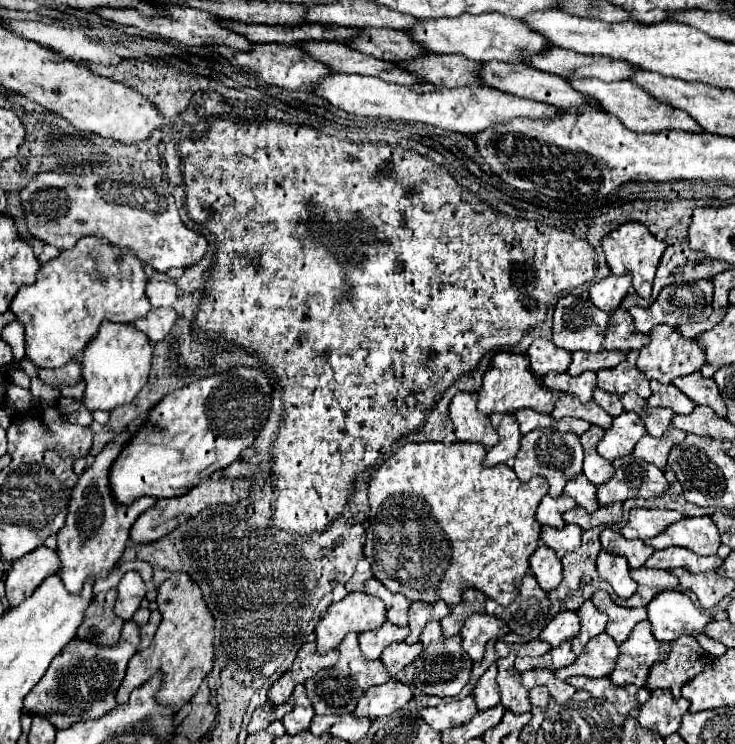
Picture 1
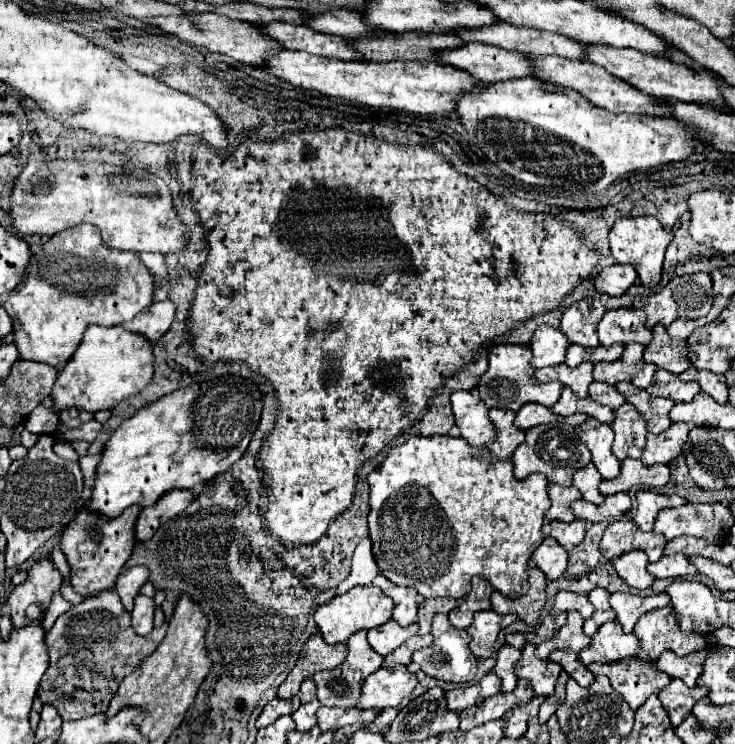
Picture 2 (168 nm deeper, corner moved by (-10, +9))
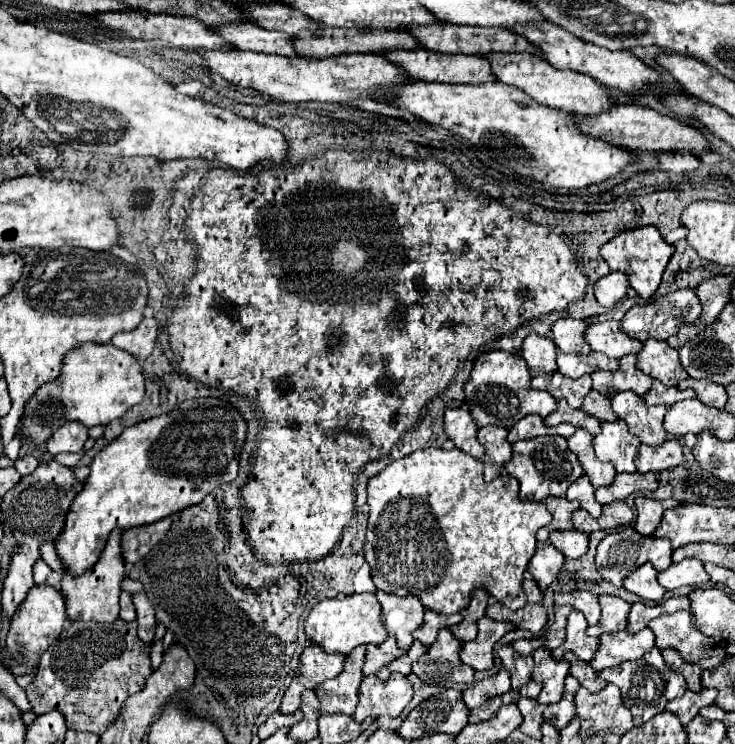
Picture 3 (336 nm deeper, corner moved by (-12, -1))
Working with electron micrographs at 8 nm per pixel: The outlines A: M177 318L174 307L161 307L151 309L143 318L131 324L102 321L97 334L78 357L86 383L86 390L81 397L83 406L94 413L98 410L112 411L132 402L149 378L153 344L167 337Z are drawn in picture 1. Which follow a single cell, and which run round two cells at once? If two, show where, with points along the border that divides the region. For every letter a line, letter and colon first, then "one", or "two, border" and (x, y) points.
A: two, border (133, 323), (143, 333), (152, 344)

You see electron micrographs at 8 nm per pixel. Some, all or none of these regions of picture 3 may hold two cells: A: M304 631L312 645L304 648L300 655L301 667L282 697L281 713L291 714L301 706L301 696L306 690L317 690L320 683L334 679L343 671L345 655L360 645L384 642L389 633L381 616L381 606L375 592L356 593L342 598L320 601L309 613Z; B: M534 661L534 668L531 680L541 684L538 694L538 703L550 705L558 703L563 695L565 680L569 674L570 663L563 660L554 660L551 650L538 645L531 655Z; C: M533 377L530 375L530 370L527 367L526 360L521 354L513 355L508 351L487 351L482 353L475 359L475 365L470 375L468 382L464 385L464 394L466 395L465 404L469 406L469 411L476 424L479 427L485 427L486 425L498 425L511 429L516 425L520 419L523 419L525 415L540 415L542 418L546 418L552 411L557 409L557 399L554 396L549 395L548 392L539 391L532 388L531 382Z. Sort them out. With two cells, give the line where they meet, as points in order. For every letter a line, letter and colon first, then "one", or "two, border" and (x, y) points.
A: two, border (312, 642), (315, 642), (328, 653), (341, 653), (344, 656)
B: one
C: one

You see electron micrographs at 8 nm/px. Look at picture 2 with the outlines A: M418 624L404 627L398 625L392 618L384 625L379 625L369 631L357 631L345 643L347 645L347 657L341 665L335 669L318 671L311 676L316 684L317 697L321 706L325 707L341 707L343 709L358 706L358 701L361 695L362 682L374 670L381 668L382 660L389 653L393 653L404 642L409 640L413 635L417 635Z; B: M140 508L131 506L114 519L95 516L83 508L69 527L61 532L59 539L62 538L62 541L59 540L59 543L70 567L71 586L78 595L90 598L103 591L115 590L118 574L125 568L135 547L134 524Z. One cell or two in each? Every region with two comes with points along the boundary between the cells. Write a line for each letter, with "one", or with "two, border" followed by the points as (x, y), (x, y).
A: two, border (367, 632), (367, 642), (382, 658)
B: one

